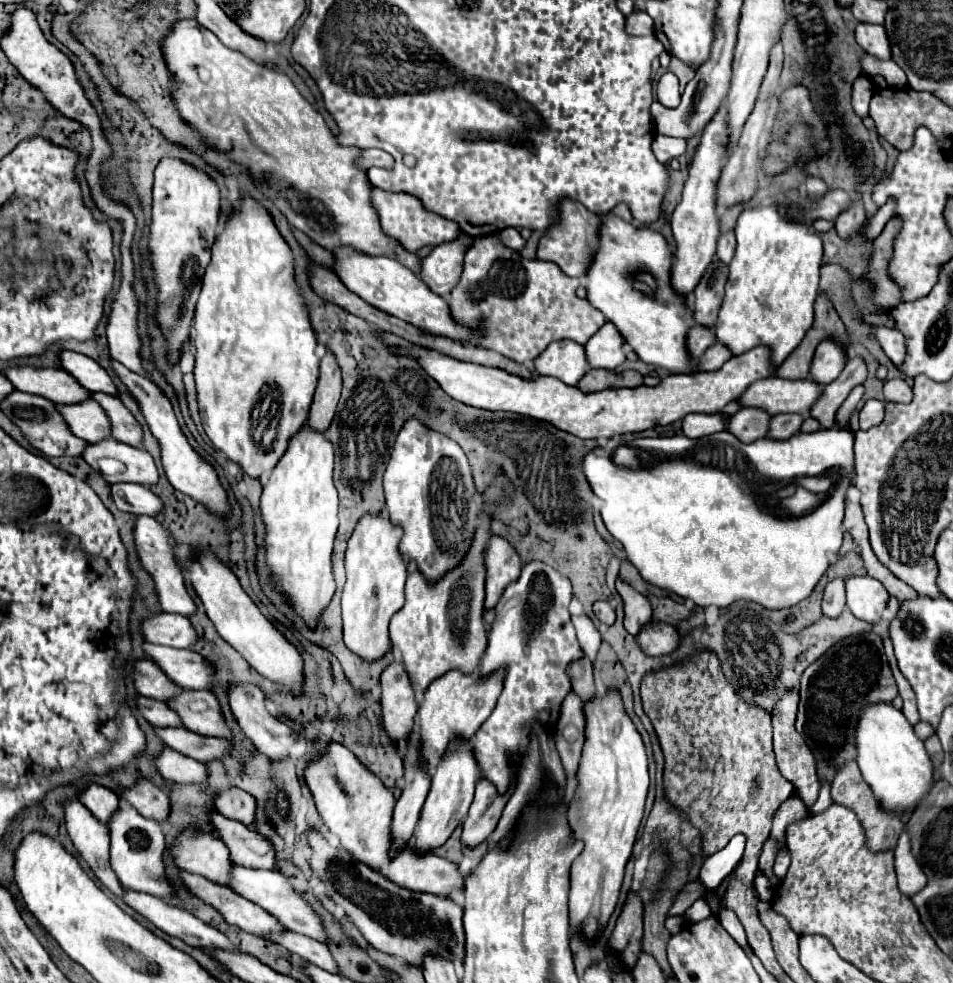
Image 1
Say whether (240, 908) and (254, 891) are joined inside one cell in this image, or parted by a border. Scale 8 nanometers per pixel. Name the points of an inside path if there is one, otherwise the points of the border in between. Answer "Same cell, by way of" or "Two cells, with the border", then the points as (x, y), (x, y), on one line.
Two cells, with the border (226, 886), (237, 895), (256, 903), (261, 909), (268, 911), (269, 915), (272, 915), (279, 921), (286, 930)

